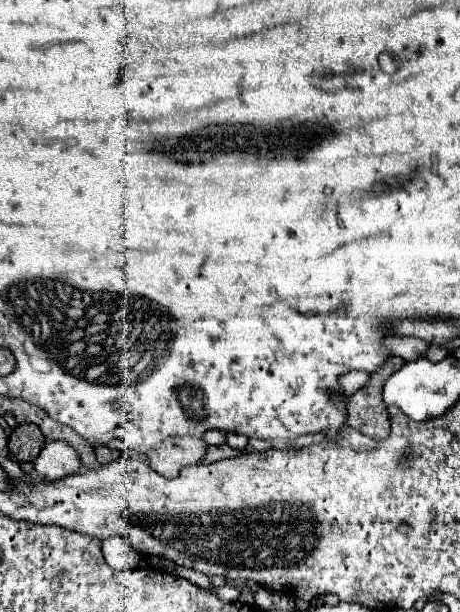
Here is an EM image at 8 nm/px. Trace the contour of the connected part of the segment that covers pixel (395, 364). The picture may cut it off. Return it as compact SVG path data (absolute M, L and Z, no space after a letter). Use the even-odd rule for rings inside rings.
M389 357L383 365L383 371L371 373L371 379L357 393L347 397L347 423L359 433L373 439L389 437L389 415L381 397L383 383L391 371L397 371L403 365L399 357Z

